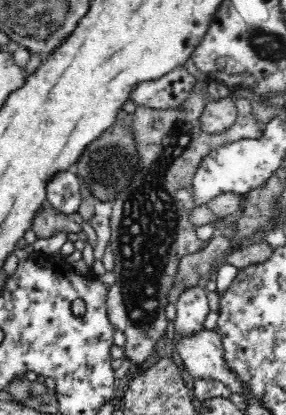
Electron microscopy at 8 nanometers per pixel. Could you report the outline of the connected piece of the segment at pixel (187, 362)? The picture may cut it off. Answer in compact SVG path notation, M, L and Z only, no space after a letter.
M201 330L195 332L192 336L180 336L175 333L177 352L180 355L184 367L187 370L186 376L203 377L204 379L217 379L222 386L228 387L227 393L242 393L246 396L244 386L236 380L236 374L232 370L228 370L226 362L224 362L224 348L222 348L222 340L220 335L214 331Z

